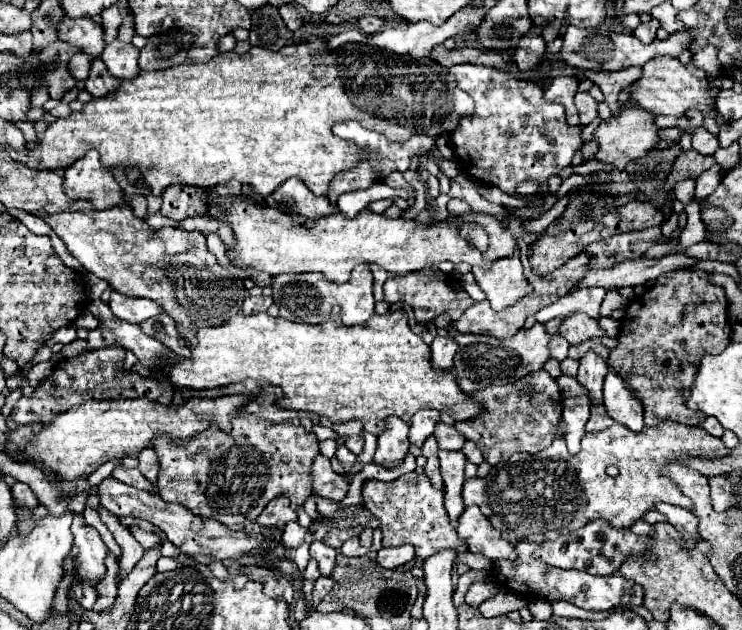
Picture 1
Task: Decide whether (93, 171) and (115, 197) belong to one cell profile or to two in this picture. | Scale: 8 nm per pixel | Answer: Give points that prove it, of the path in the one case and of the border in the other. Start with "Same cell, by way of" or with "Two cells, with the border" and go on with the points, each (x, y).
Same cell, by way of (106, 182)

